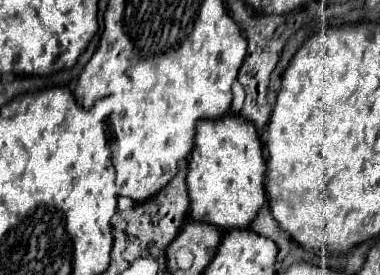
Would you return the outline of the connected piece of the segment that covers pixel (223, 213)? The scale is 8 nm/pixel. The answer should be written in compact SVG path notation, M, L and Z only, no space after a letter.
M226 115L220 121L200 121L186 175L190 217L224 231L248 229L266 201L264 173L266 161L252 123L238 115Z

